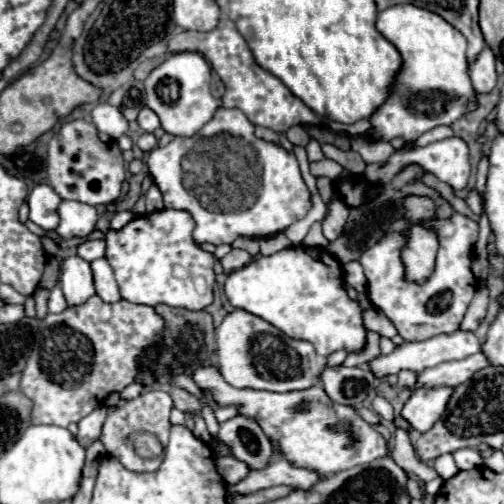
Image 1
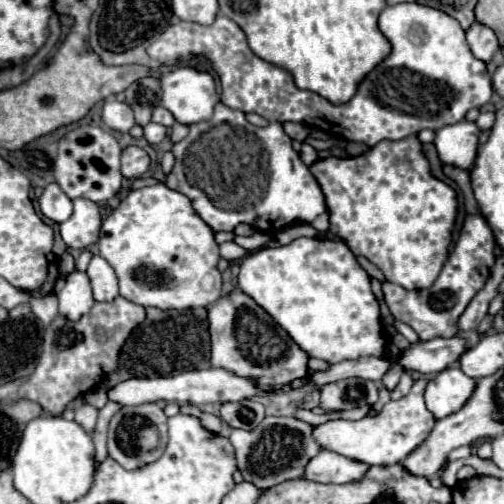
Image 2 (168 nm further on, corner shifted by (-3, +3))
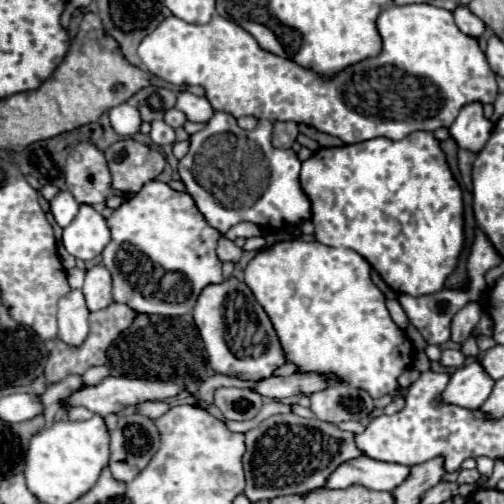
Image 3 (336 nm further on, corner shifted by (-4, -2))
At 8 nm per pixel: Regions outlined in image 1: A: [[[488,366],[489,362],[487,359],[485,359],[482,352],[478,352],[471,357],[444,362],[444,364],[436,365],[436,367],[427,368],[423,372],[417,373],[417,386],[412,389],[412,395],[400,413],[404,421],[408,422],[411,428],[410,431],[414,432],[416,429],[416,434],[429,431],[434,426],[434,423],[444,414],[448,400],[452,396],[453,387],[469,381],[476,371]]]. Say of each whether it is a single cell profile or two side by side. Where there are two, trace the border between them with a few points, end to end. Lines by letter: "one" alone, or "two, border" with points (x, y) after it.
A: two, border (417, 386), (439, 387), (446, 385), (452, 388)

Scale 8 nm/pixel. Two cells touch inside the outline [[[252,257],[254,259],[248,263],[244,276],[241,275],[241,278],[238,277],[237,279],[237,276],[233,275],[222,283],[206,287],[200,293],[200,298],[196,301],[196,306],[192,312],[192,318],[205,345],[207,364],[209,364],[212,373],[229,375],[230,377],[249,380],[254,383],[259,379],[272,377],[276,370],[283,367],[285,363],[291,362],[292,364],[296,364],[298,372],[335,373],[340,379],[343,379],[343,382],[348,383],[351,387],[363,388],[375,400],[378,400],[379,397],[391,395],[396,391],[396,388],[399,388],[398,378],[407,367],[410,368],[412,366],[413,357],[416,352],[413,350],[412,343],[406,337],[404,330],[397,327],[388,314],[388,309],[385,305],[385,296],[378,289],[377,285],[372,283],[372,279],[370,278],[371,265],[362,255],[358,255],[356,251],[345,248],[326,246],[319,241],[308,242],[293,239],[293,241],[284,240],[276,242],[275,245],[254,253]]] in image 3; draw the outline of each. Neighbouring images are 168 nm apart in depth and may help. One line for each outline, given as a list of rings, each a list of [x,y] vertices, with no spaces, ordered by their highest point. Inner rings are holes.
[[[293,239],[293,241],[284,240],[278,243],[276,242],[275,245],[263,248],[263,250],[254,253],[252,257],[254,259],[248,263],[248,267],[244,271],[244,276],[241,275],[241,279],[248,285],[256,301],[260,303],[261,307],[266,311],[266,314],[268,314],[270,321],[272,321],[272,326],[275,327],[276,334],[279,336],[286,359],[288,359],[288,362],[296,364],[298,372],[335,373],[340,379],[343,379],[343,382],[348,383],[351,387],[363,388],[375,400],[378,400],[379,397],[391,395],[396,391],[396,388],[399,388],[398,378],[407,367],[410,368],[412,366],[413,357],[416,352],[413,350],[412,343],[406,337],[404,330],[397,327],[396,323],[392,321],[388,314],[388,309],[385,305],[385,296],[378,289],[377,285],[372,283],[372,279],[370,278],[371,265],[362,255],[358,255],[356,251],[345,248],[326,246],[319,241],[308,242]]]
[[[236,275],[206,287],[196,301],[192,318],[203,339],[207,364],[212,373],[254,383],[272,377],[276,370],[289,363],[268,314],[256,301],[248,285]]]

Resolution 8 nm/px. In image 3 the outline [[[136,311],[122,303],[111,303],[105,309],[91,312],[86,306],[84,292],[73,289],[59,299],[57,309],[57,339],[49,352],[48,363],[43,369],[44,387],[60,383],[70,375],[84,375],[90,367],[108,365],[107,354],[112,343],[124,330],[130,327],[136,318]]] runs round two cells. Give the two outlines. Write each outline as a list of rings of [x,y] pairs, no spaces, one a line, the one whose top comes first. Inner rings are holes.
[[[73,289],[59,299],[57,309],[57,338],[68,345],[80,345],[89,332],[89,315],[84,292]]]
[[[111,303],[105,309],[91,312],[89,315],[89,332],[86,340],[80,345],[68,345],[62,339],[55,339],[53,348],[49,352],[48,363],[43,369],[42,379],[46,379],[44,387],[49,388],[54,383],[60,383],[70,375],[84,375],[90,367],[108,365],[107,354],[112,343],[120,336],[124,330],[130,327],[136,318],[136,311],[128,305],[122,303]]]

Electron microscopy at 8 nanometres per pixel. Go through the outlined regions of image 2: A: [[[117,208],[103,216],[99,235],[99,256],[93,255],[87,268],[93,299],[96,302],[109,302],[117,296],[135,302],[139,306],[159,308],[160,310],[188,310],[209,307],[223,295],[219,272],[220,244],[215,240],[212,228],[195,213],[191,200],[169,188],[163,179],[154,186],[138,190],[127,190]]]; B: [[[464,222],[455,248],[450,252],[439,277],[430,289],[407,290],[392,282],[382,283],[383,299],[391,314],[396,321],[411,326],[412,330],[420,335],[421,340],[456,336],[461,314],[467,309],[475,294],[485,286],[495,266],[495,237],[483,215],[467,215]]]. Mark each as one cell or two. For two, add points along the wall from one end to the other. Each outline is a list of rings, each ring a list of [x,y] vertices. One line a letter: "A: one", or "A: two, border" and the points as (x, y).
A: two, border (99, 255), (114, 271), (120, 294)
B: one

